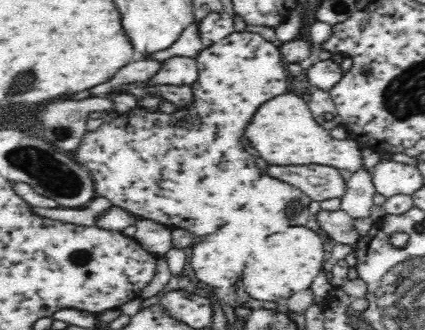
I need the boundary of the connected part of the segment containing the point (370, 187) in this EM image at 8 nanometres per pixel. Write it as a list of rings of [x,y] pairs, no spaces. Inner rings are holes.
[[[361,167],[357,173],[346,175],[346,190],[342,195],[341,208],[353,219],[369,219],[373,211],[376,189],[372,174]]]

